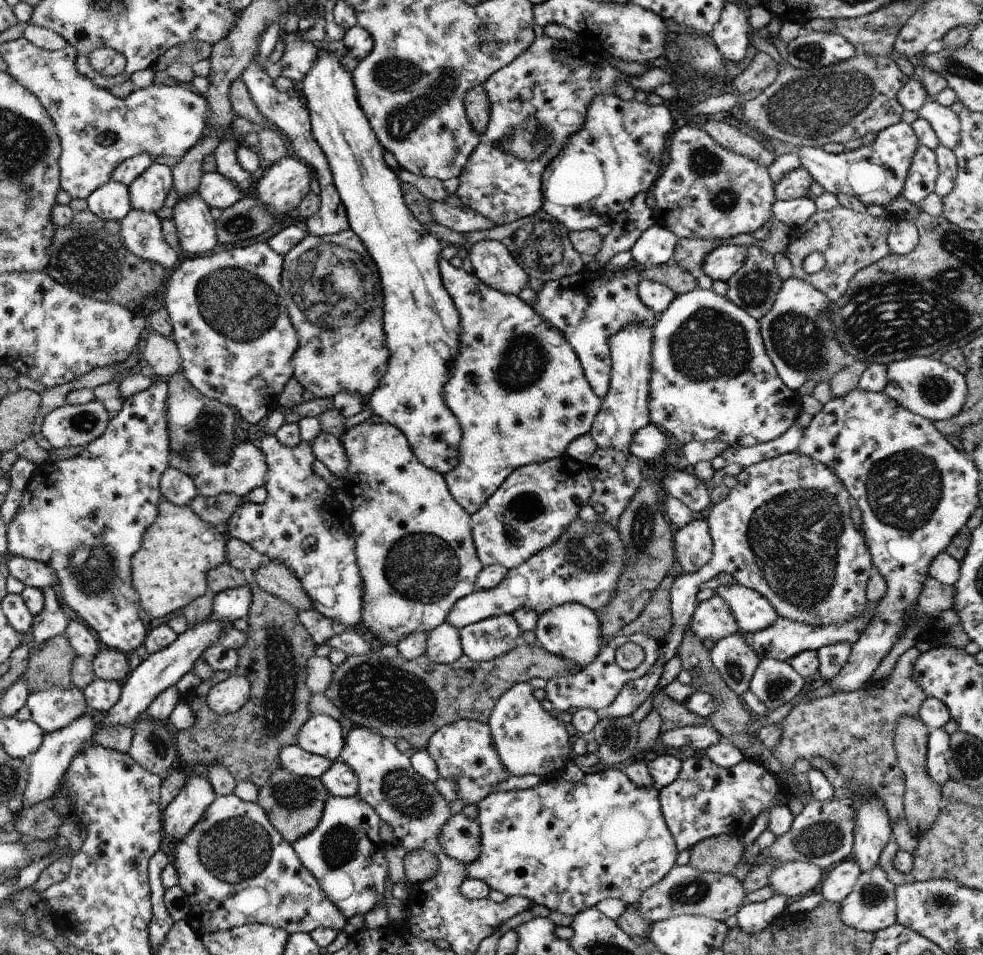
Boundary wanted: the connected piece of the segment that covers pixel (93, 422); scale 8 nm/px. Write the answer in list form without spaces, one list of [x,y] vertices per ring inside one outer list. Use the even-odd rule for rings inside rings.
[[[92,399],[82,405],[64,404],[44,417],[41,432],[51,446],[85,446],[96,441],[109,428],[108,408]]]

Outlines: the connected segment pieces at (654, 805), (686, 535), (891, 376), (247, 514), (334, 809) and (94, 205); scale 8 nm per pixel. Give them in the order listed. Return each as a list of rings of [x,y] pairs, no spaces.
[[[610,768],[585,774],[580,782],[566,782],[560,775],[543,778],[535,787],[498,791],[478,802],[480,854],[476,862],[466,864],[467,878],[483,880],[505,896],[523,896],[571,917],[601,900],[618,899],[637,907],[642,893],[658,884],[676,866],[678,850],[660,802],[660,788],[634,784],[622,768]]]
[[[706,514],[696,516],[690,524],[674,534],[677,571],[693,574],[706,566],[713,555],[713,540],[709,533]]]
[[[910,357],[887,364],[887,383],[883,392],[900,406],[932,422],[956,416],[966,402],[967,382],[963,374],[929,357]]]
[[[318,417],[296,419],[302,442],[294,448],[282,443],[277,435],[268,436],[264,431],[258,434],[260,436],[258,446],[261,446],[261,450],[265,452],[269,464],[269,474],[263,486],[267,490],[266,500],[262,504],[244,500],[227,522],[227,536],[238,537],[247,542],[256,552],[267,556],[270,561],[280,560],[298,578],[302,590],[312,600],[314,609],[330,620],[344,624],[346,628],[358,628],[365,604],[365,581],[356,562],[357,554],[354,554],[354,544],[357,544],[357,540],[354,540],[354,528],[350,524],[351,515],[346,513],[341,502],[334,500],[332,488],[312,470],[312,463],[316,460],[313,442],[322,431],[320,421]]]
[[[330,795],[324,804],[318,826],[312,832],[308,832],[302,838],[292,842],[304,867],[314,875],[314,878],[317,878],[330,902],[338,907],[346,919],[352,918],[356,914],[367,913],[374,904],[378,904],[383,898],[386,878],[389,876],[389,866],[386,860],[388,846],[380,840],[379,836],[380,822],[382,823],[382,820],[380,820],[378,812],[360,796],[340,798]]]
[[[110,179],[86,199],[88,210],[107,220],[122,220],[132,209],[128,186]]]

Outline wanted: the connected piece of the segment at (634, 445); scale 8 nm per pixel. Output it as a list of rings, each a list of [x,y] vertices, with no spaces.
[[[650,423],[634,434],[630,442],[630,452],[642,460],[654,460],[665,456],[668,443],[666,435]]]

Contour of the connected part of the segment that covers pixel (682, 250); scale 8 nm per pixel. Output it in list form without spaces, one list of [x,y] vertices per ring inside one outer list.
[[[680,238],[676,244],[673,257],[680,268],[687,270],[697,279],[703,275],[702,264],[704,264],[704,258],[707,258],[708,252],[712,252],[716,246],[720,246],[723,242]]]

